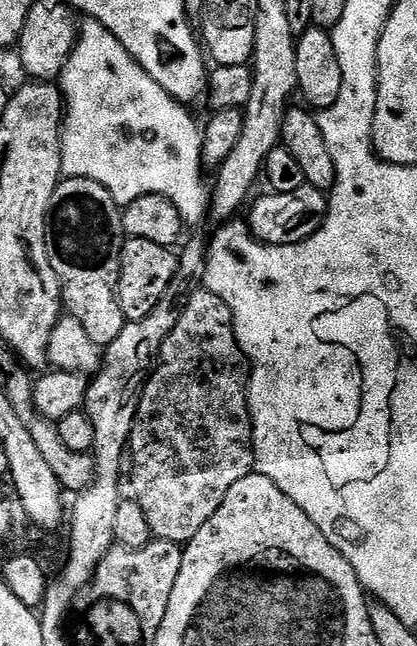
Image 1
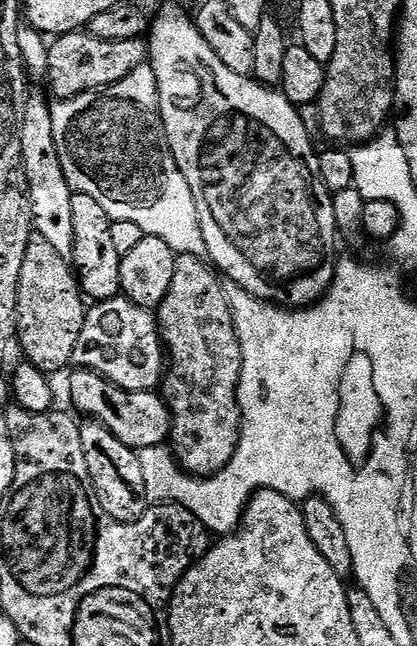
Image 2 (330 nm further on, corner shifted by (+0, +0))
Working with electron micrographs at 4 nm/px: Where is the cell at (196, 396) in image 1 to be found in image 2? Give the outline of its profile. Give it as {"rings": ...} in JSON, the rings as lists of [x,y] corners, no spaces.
{"rings":[[[177,255],[174,279],[158,309],[158,327],[170,361],[162,395],[172,415],[172,454],[184,471],[201,478],[212,476],[230,462],[240,441],[236,387],[242,374],[242,350],[224,284],[207,259]]]}

